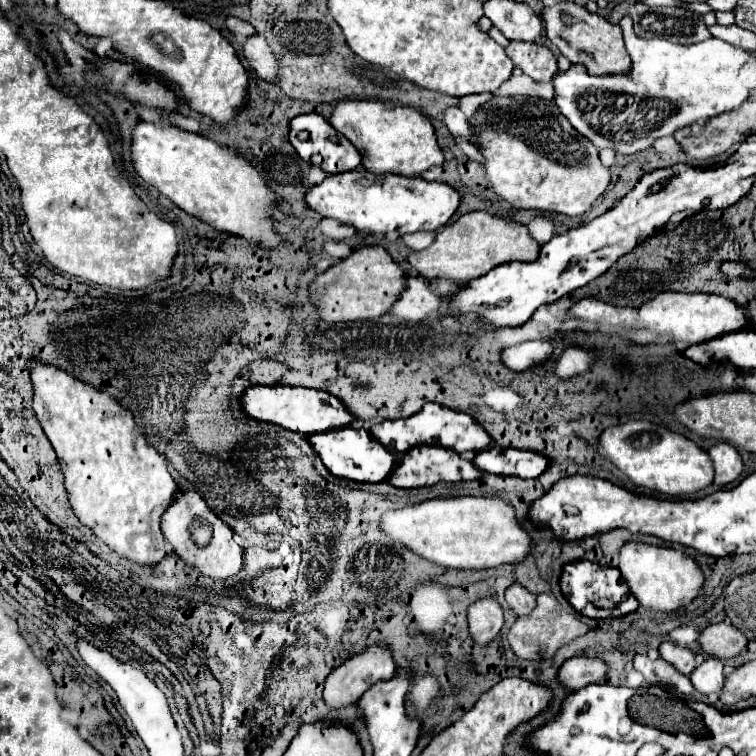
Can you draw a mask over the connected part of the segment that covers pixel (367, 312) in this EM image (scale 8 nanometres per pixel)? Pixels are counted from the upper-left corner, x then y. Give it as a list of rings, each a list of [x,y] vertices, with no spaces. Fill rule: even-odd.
[[[362,246],[350,256],[324,270],[310,286],[308,294],[324,322],[374,320],[390,310],[404,288],[404,270],[380,246]]]

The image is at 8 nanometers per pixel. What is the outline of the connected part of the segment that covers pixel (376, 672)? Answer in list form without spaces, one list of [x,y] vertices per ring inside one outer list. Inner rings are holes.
[[[372,646],[364,654],[348,658],[342,666],[338,666],[336,670],[330,672],[330,676],[324,682],[324,704],[334,710],[346,708],[350,704],[354,704],[366,690],[370,690],[378,682],[388,682],[394,674],[396,674],[396,666],[392,662],[388,648],[386,646]]]

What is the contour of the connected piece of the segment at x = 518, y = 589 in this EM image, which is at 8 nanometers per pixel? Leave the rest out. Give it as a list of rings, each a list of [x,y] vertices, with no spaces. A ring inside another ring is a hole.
[[[512,584],[506,590],[506,602],[516,616],[526,616],[536,608],[536,594],[528,592],[522,584]]]

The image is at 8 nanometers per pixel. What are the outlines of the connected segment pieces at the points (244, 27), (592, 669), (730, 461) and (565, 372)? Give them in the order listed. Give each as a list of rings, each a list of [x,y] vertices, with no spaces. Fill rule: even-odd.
[[[228,16],[226,18],[226,28],[232,32],[232,36],[238,40],[238,42],[244,42],[244,38],[252,36],[252,32],[256,32],[248,22],[236,18],[236,16]]]
[[[576,656],[566,660],[558,668],[558,684],[566,690],[578,690],[586,684],[598,682],[606,674],[606,666],[598,658],[588,658],[588,656]]]
[[[724,442],[714,444],[708,450],[708,456],[714,464],[714,484],[726,486],[742,474],[742,458],[734,446],[728,446]]]
[[[570,346],[560,356],[558,366],[556,366],[556,374],[560,378],[570,378],[572,374],[580,374],[580,372],[588,370],[588,366],[592,366],[592,362],[594,362],[594,352],[590,352],[586,348]]]

